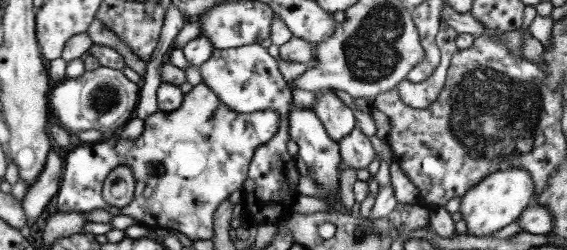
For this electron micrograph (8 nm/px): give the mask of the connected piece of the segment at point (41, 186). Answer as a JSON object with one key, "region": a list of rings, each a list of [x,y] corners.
{"region":[[[49,150],[45,157],[45,165],[41,173],[35,177],[33,185],[27,188],[22,200],[22,209],[26,215],[24,231],[35,222],[45,206],[59,190],[59,177],[63,169],[64,153],[57,150]]]}

